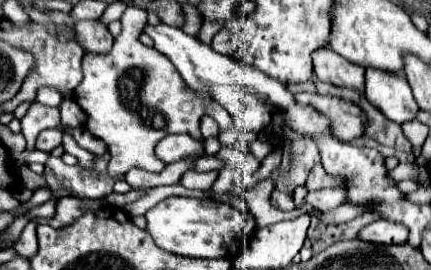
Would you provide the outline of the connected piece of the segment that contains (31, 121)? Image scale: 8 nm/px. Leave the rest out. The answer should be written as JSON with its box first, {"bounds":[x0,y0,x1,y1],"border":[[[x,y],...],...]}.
{"bounds":[20,101,60,151],"border":[[[34,101],[20,123],[22,123],[22,135],[26,137],[28,143],[26,151],[34,151],[34,141],[40,131],[60,127],[60,111]]]}

